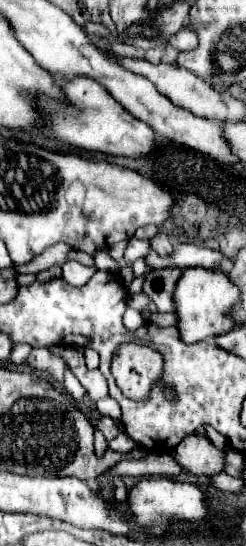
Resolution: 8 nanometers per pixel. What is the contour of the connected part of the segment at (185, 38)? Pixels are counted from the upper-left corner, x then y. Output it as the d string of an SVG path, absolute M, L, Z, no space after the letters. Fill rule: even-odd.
M184 26L176 36L172 36L168 42L170 42L170 46L174 46L176 50L192 50L192 48L198 46L196 34L194 34L192 30L188 30L186 26Z

